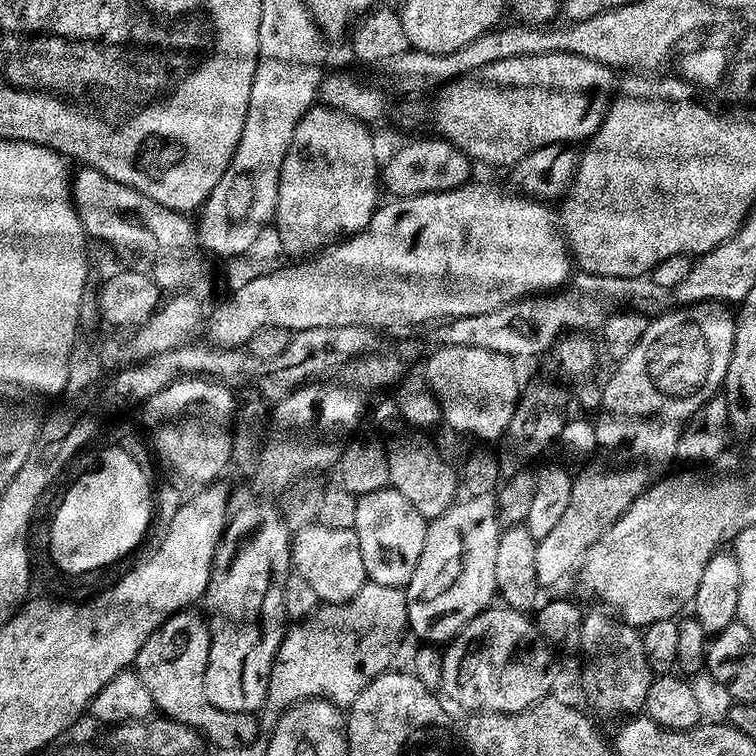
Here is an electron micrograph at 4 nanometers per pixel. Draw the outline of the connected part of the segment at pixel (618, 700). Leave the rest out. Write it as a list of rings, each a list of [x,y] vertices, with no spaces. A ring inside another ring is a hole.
[[[596,606],[593,612],[585,611],[584,619],[580,621],[579,651],[584,652],[584,673],[580,676],[580,684],[584,687],[589,706],[598,715],[612,716],[615,712],[636,714],[643,709],[654,673],[646,662],[642,635],[637,629],[620,619],[619,615]]]

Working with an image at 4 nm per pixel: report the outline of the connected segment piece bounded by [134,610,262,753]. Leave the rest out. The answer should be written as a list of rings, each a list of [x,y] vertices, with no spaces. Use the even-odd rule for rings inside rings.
[[[185,610],[174,613],[138,650],[134,671],[142,678],[150,698],[167,719],[177,720],[196,729],[205,741],[208,740],[221,753],[226,750],[242,750],[262,733],[256,728],[236,724],[237,717],[230,712],[218,710],[206,698],[206,666],[210,654],[210,634],[207,619],[199,611]]]

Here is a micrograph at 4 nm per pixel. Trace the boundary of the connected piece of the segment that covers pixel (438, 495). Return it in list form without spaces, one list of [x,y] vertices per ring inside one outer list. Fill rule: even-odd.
[[[412,434],[416,436],[400,436],[397,440],[388,440],[386,447],[388,450],[388,465],[390,466],[390,478],[388,479],[389,485],[398,490],[407,501],[411,503],[429,522],[438,519],[452,504],[458,500],[456,488],[458,492],[458,472],[455,467],[451,468],[450,465],[444,461],[444,456],[427,440],[427,435]]]

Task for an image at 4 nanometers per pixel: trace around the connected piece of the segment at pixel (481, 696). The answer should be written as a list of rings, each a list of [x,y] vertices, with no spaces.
[[[490,606],[487,610],[484,610],[477,614],[472,620],[470,620],[465,626],[455,635],[453,640],[445,647],[444,660],[443,660],[443,682],[440,690],[445,699],[450,698],[454,703],[458,704],[462,708],[466,708],[468,712],[490,712],[490,713],[518,713],[522,710],[529,708],[529,706],[536,704],[538,701],[545,698],[553,691],[553,684],[556,680],[556,658],[555,651],[551,648],[551,645],[546,643],[544,638],[540,636],[536,630],[535,623],[522,612],[514,611],[507,606]]]

